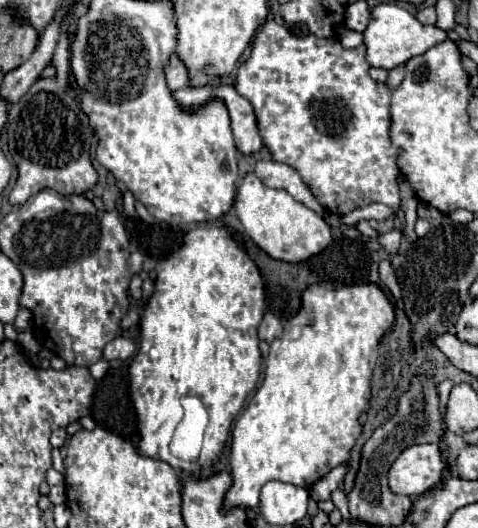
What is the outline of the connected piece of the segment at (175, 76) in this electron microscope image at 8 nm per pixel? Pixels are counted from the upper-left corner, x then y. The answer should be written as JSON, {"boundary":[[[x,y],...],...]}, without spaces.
{"boundary":[[[171,55],[171,61],[169,61],[169,67],[165,69],[165,73],[167,73],[167,85],[173,91],[185,89],[191,85],[189,69],[185,67],[185,63],[181,63],[181,59],[177,55]]]}

